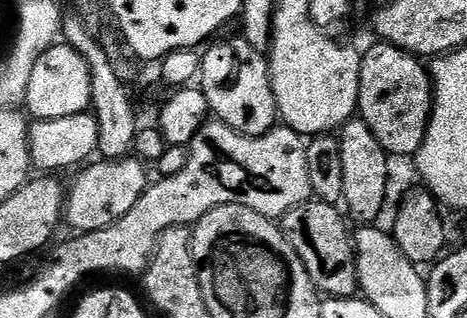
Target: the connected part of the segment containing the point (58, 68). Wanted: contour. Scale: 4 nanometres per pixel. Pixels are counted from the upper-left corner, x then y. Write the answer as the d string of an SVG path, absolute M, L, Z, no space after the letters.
M65 43L53 45L32 67L24 109L35 121L64 119L66 115L87 112L92 105L92 75L84 55Z

